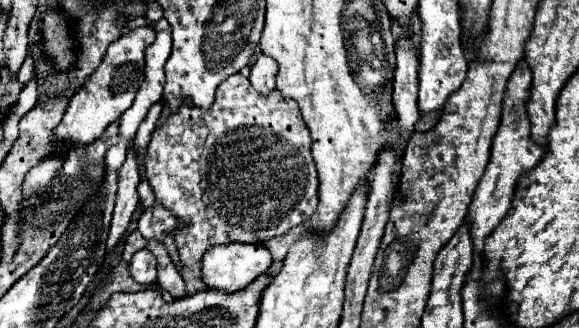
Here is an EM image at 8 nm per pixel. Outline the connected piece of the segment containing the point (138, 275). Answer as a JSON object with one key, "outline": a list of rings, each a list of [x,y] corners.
{"outline":[[[136,252],[132,256],[132,262],[128,266],[130,276],[138,282],[138,284],[154,284],[156,282],[156,260],[150,252]]]}

